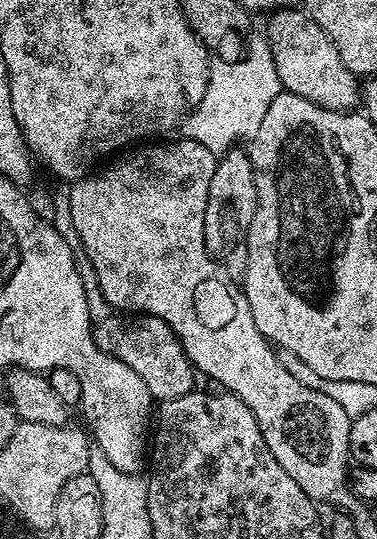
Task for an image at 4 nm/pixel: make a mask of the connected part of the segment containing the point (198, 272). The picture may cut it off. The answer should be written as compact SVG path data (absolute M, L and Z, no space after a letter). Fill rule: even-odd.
M173 139L130 148L121 155L126 157L111 162L106 169L98 168L68 186L71 219L75 222L75 231L79 231L80 252L91 259L99 291L110 310L157 317L170 325L194 370L218 381L222 390L239 398L251 415L255 415L255 423L259 423L259 431L263 431L271 455L279 459L279 467L283 467L283 471L287 471L287 475L291 475L315 503L332 503L336 493L347 488L345 464L351 461L351 418L335 400L320 391L303 387L279 363L276 348L261 334L259 327L255 327L255 319L251 319L251 307L244 288L233 282L232 275L205 246L203 219L218 154L203 147L203 143L188 139L169 140Z

